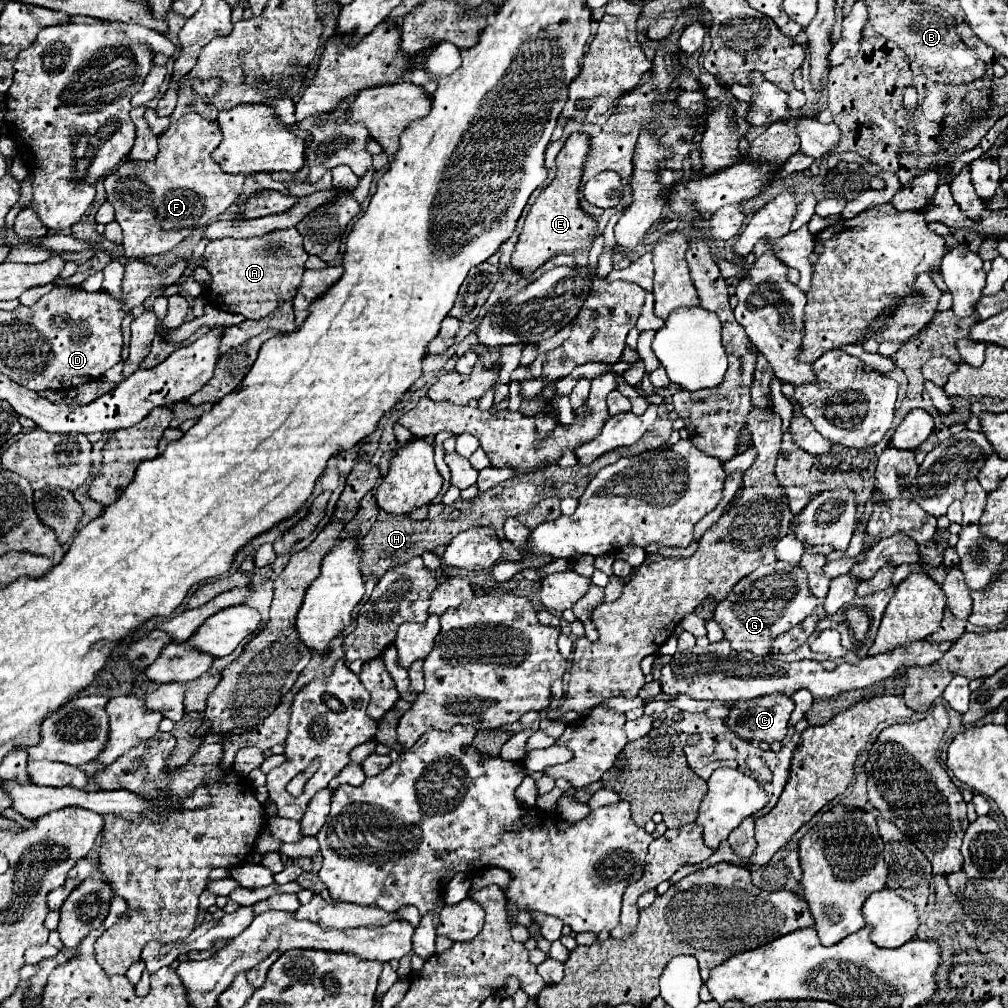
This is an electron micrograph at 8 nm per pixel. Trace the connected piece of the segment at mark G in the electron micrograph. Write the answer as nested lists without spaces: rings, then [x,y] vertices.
[[[777,561],[771,565],[761,565],[751,575],[743,577],[733,587],[729,597],[717,605],[715,621],[723,627],[725,639],[731,643],[733,651],[751,651],[765,657],[773,639],[809,617],[817,605],[819,601],[813,597],[813,593],[809,593],[809,583],[801,563],[793,565]]]

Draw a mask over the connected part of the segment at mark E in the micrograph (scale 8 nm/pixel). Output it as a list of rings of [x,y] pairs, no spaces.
[[[573,133],[561,153],[557,155],[557,175],[555,179],[539,193],[537,201],[531,205],[515,251],[511,255],[511,267],[517,273],[529,275],[539,269],[545,261],[561,253],[577,253],[589,249],[597,237],[597,225],[591,215],[579,207],[579,179],[583,171],[583,161],[589,151],[589,137],[585,133]]]

